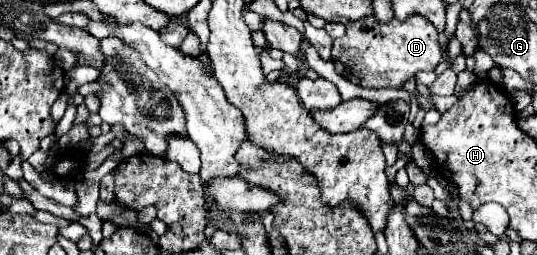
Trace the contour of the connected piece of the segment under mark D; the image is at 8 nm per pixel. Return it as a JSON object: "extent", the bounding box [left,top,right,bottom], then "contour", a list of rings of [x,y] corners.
{"extent":[332,16,442,88],"contour":[[[374,16],[346,24],[346,34],[334,40],[332,62],[336,72],[360,88],[402,88],[418,70],[434,70],[442,60],[438,32],[430,20],[410,16],[406,22],[378,22]]]}

